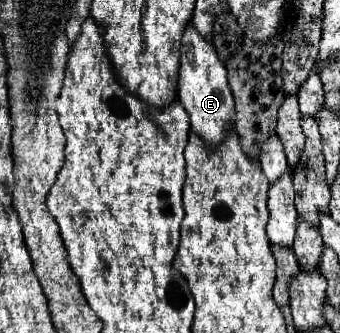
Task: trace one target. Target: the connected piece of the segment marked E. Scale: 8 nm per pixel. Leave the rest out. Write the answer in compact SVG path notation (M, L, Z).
M188 23L184 35L182 35L182 47L180 47L180 71L178 71L178 101L186 107L192 123L192 131L198 133L204 143L218 145L220 139L224 139L228 127L232 127L234 121L234 101L226 79L228 71L224 63L218 59L214 45L204 39L192 23Z

